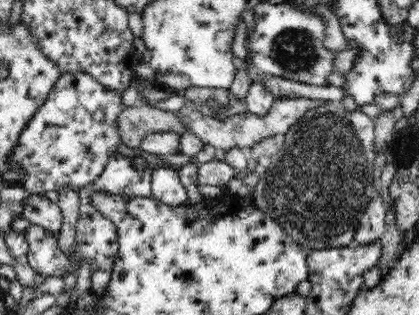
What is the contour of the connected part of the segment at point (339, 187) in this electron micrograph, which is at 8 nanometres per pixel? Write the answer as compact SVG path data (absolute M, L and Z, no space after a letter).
M324 102L308 109L284 134L285 141L277 154L267 162L268 170L256 186L256 192L242 200L260 208L293 235L293 238L311 250L330 249L352 245L357 223L370 199L374 197L372 178L376 154L374 153L375 119L360 109L347 111L340 103Z

